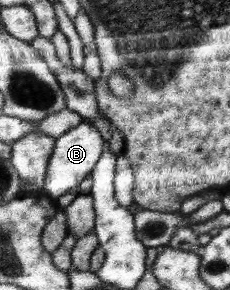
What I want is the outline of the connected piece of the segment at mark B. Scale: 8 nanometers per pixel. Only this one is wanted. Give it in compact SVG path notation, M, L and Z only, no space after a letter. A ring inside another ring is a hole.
M89 120L80 122L75 128L66 131L57 138L56 146L52 150L49 165L46 167L45 187L41 193L52 197L55 201L60 196L70 193L96 169L106 149L104 137L96 126L89 124Z

